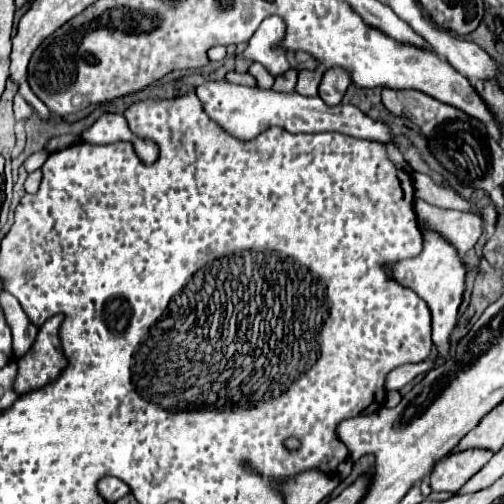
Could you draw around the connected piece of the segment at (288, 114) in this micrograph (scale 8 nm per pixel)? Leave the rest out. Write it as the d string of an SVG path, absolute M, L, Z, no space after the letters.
M210 81L196 89L204 111L214 123L218 123L228 135L238 141L252 141L270 127L282 127L290 133L320 133L336 131L358 139L370 139L378 143L390 143L392 135L382 121L374 121L364 115L356 105L334 105L328 107L320 97L304 97L298 93L276 93L266 89L252 89L242 85L232 85L228 81Z

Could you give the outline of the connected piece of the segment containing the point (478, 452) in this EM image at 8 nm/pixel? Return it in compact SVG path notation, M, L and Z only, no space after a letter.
M468 449L446 455L434 465L430 473L432 491L458 491L474 473L478 473L488 463L492 455L494 453L486 449Z

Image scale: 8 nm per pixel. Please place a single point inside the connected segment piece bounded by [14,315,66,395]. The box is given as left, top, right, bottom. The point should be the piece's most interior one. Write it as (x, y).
(43, 363)

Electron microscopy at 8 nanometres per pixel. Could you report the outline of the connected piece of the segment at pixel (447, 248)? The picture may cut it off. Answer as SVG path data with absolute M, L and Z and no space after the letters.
M422 231L422 233L424 233L422 255L414 257L414 259L406 259L402 263L396 263L396 265L388 267L388 273L394 275L402 285L412 287L428 303L428 307L432 311L434 343L438 345L440 357L446 357L448 355L448 339L450 339L450 333L452 333L452 329L456 325L458 307L462 303L466 269L462 265L462 259L460 259L458 251L450 243L446 243L436 233L426 233L426 231Z

